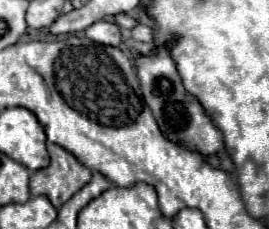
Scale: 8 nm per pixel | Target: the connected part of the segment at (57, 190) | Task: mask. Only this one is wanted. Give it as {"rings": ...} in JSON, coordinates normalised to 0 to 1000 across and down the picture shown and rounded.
{"rings":[[[178,624],[178,668],[186,721],[112,764],[112,852],[171,852],[193,895],[223,913],[342,782],[342,747],[223,633]]]}

